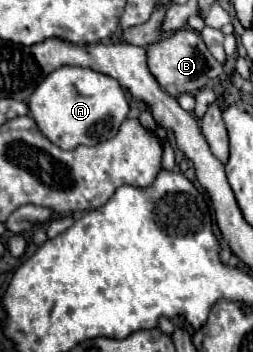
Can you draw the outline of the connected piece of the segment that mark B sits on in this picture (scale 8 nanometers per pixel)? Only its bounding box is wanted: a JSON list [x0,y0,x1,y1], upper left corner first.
[147,29,223,97]

